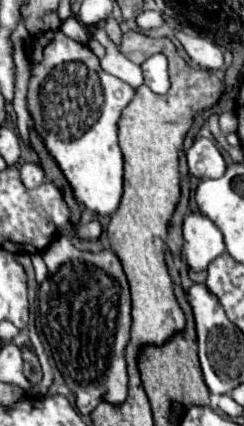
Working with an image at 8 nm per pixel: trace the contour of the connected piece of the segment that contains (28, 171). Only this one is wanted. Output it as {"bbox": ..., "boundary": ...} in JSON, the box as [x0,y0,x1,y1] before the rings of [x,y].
{"bbox":[21,163,47,189],"boundary":[[[25,163],[25,165],[21,167],[21,179],[23,179],[23,183],[25,183],[29,189],[39,187],[39,185],[43,185],[43,183],[47,181],[45,171],[41,169],[39,163]]]}

